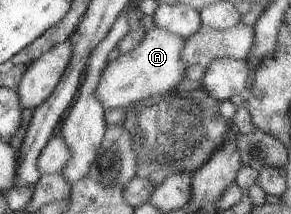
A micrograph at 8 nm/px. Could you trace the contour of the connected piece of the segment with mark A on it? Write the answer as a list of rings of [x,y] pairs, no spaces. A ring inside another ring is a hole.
[[[148,29],[144,31],[144,39],[140,41],[140,45],[136,47],[130,53],[124,53],[120,55],[115,61],[109,62],[104,69],[104,75],[100,79],[100,85],[98,85],[98,99],[102,101],[105,109],[116,108],[128,108],[133,105],[137,105],[141,101],[147,98],[163,97],[169,94],[172,89],[176,89],[176,86],[187,77],[188,63],[184,63],[183,53],[184,45],[186,45],[187,39],[184,39],[182,35],[176,35],[166,31],[166,29]]]

